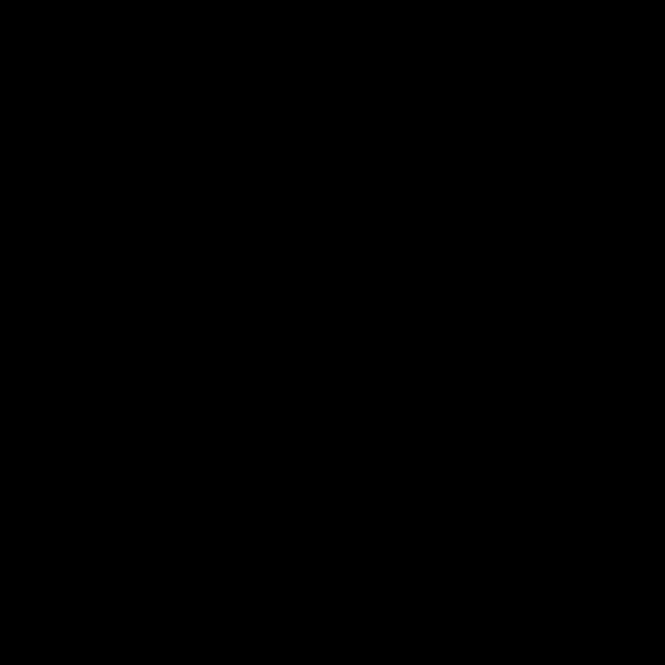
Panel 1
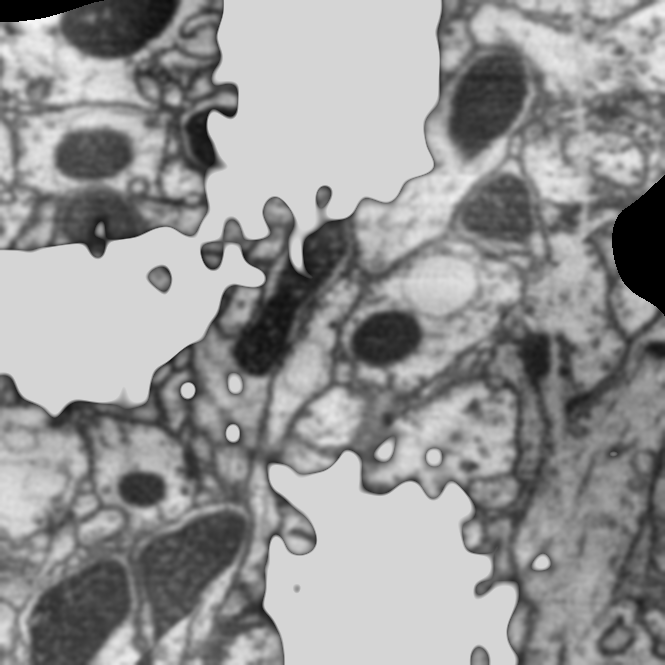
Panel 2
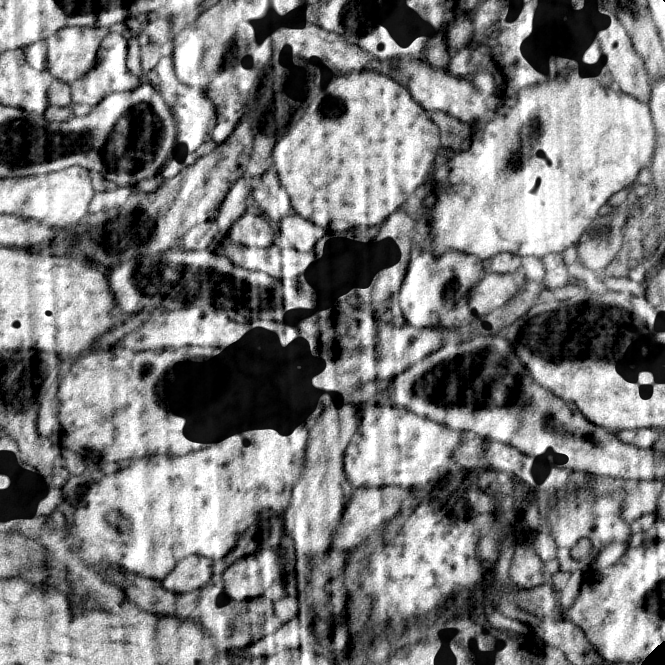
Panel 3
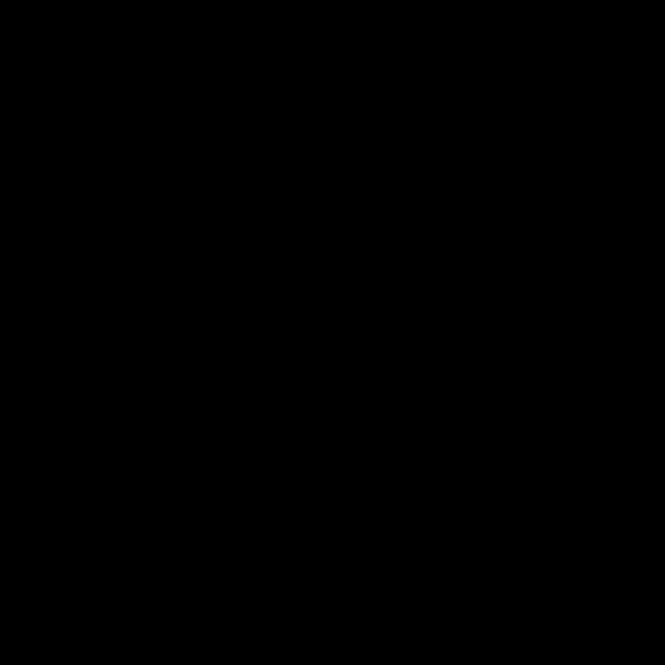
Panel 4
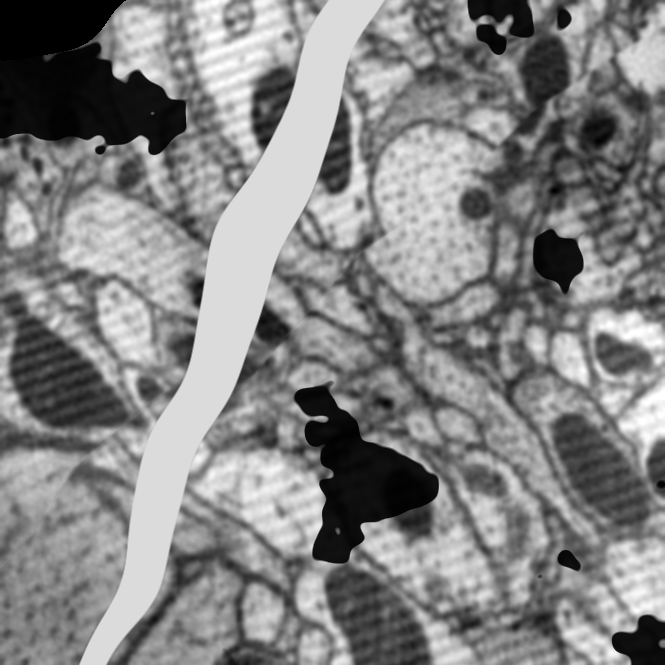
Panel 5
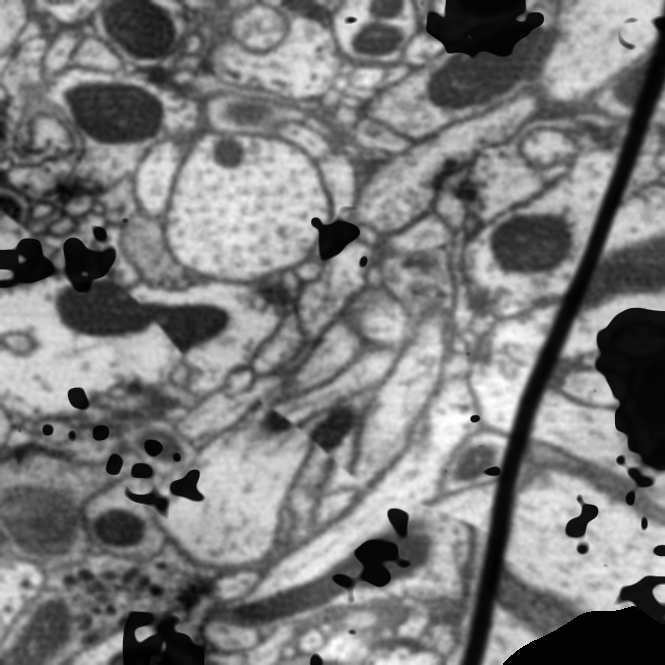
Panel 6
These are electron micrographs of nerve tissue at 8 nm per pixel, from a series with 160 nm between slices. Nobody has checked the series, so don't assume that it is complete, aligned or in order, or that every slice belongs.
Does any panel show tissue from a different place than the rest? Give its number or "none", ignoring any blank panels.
none

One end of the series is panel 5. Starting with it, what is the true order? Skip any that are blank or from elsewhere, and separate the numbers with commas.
5, 6, 3, 2

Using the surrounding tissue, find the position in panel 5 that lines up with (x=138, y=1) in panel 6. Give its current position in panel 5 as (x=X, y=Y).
(x=630, y=118)

